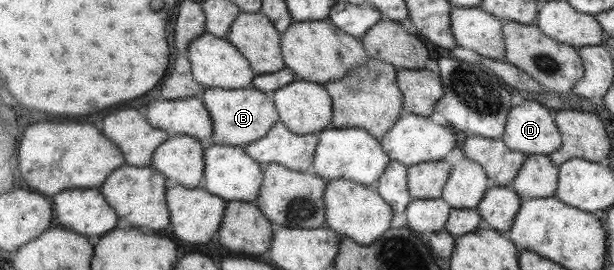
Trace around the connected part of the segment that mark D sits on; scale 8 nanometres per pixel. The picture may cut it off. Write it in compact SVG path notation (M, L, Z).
M525 99L518 106L511 107L507 112L501 140L509 150L521 151L527 155L548 155L561 146L561 135L554 121L554 106L542 105L533 99Z

